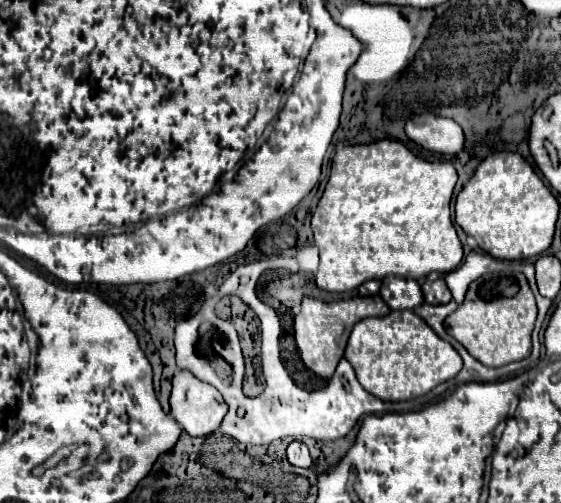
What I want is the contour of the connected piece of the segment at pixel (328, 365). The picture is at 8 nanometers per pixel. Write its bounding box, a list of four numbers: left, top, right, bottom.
[294,295,390,379]

